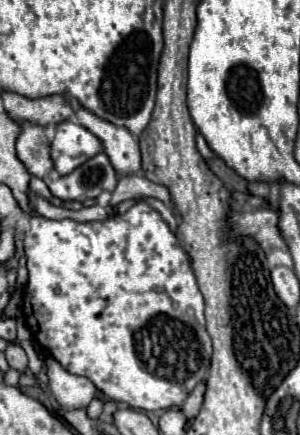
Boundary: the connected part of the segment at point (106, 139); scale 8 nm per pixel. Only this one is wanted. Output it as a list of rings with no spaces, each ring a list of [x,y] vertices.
[[[78,105],[76,109],[76,117],[80,125],[90,129],[96,137],[102,137],[104,153],[112,161],[118,175],[128,175],[140,169],[138,137],[134,137],[126,127],[118,127],[106,119],[100,119],[82,105]]]

